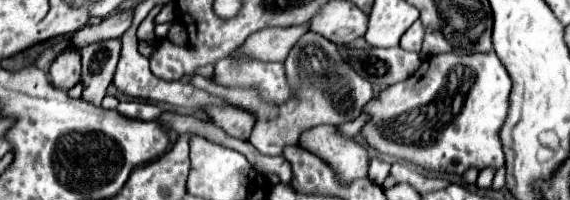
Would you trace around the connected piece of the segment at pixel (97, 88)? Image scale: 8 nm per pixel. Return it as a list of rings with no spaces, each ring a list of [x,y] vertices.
[[[120,39],[102,41],[98,45],[88,45],[80,51],[82,55],[82,99],[100,105],[106,95],[108,85],[112,83],[118,53],[120,53]]]

